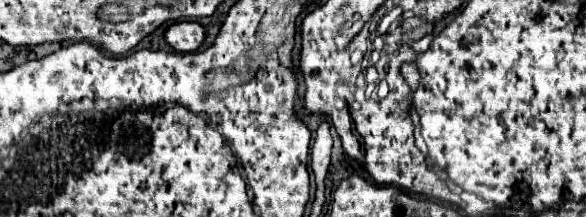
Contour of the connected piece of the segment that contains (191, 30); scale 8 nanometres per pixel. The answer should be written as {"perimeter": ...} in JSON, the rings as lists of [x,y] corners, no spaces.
{"perimeter":[[[179,21],[179,23],[169,25],[165,29],[163,37],[175,51],[189,53],[189,51],[199,49],[199,45],[203,43],[203,37],[205,37],[205,29],[195,21]]]}

